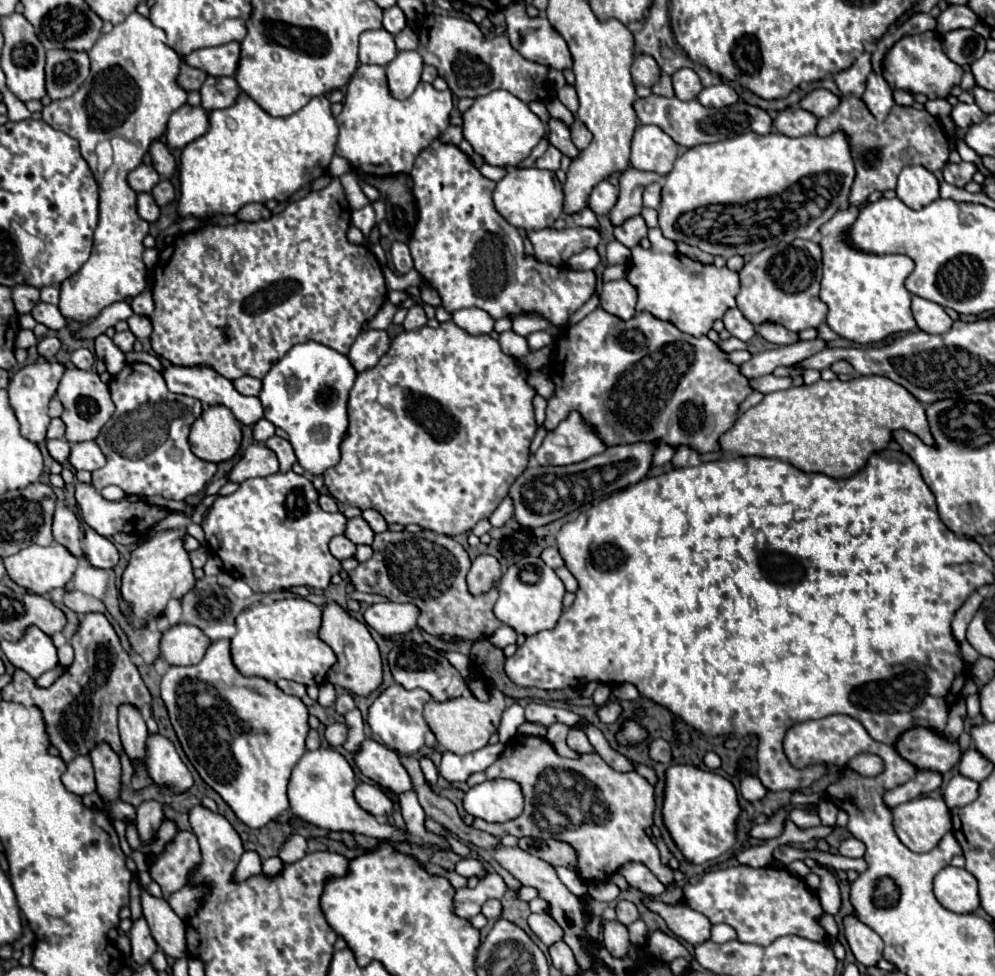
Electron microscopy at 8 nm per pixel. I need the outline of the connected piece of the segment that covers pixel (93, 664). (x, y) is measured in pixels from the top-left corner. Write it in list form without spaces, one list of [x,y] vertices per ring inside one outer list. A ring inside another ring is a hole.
[[[84,615],[80,619],[78,631],[70,639],[70,645],[76,653],[74,663],[58,677],[52,687],[34,687],[34,679],[28,673],[16,669],[12,683],[2,689],[2,699],[40,707],[48,725],[50,741],[66,763],[78,755],[90,755],[90,751],[100,743],[108,743],[120,755],[122,743],[118,735],[118,709],[122,705],[132,705],[136,709],[150,705],[150,691],[140,679],[140,673],[132,665],[130,657],[124,653],[116,631],[104,615]]]

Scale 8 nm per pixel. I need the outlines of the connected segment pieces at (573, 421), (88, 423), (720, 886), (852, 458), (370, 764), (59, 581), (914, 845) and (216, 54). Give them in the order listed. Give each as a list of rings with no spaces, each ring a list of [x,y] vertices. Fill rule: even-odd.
[[[570,413],[566,421],[546,435],[534,457],[540,465],[570,465],[598,455],[604,449],[606,445],[580,421],[580,415]]]
[[[68,365],[64,377],[60,379],[58,399],[64,405],[62,421],[66,425],[66,441],[68,443],[82,443],[82,441],[94,441],[104,427],[104,423],[114,415],[114,403],[108,391],[108,385],[100,381],[98,373],[92,371],[82,371],[72,365]]]
[[[736,865],[710,871],[698,883],[684,885],[684,901],[688,907],[706,915],[710,923],[726,923],[734,927],[738,941],[742,943],[770,945],[776,937],[790,933],[824,945],[828,943],[828,933],[818,923],[824,913],[818,895],[810,891],[802,877],[792,875],[788,869],[752,869],[746,865]]]
[[[878,375],[850,381],[820,379],[810,387],[768,393],[762,403],[740,415],[736,425],[720,437],[720,445],[726,453],[776,457],[806,473],[848,479],[868,463],[872,453],[886,449],[898,429],[912,431],[926,445],[936,447],[924,405],[902,385]]]
[[[366,739],[362,751],[356,755],[356,765],[364,777],[396,795],[412,789],[412,779],[400,763],[398,753],[382,743]]]
[[[52,543],[48,547],[30,545],[28,549],[22,549],[20,553],[6,557],[4,567],[8,569],[8,577],[14,579],[18,585],[26,587],[28,591],[32,591],[36,595],[44,595],[44,593],[50,593],[52,589],[62,589],[72,581],[76,569],[78,569],[78,557],[74,557],[60,543]]]
[[[918,797],[892,809],[898,839],[914,853],[932,851],[952,829],[950,809],[944,799]]]
[[[228,43],[220,47],[210,49],[198,49],[196,53],[190,53],[184,57],[190,65],[196,65],[204,69],[208,75],[214,77],[234,77],[240,65],[240,43]]]

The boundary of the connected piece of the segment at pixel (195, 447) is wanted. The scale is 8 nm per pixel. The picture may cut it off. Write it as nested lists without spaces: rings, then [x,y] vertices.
[[[208,407],[192,425],[190,445],[192,453],[210,463],[222,463],[240,449],[242,431],[234,415],[222,407]]]

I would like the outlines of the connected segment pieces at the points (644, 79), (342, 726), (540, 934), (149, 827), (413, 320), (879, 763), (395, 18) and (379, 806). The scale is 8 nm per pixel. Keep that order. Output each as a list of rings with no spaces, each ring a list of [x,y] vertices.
[[[638,55],[632,63],[632,81],[636,85],[652,87],[660,79],[660,67],[650,55]]]
[[[334,723],[334,725],[326,727],[326,739],[328,739],[330,747],[340,749],[346,743],[346,737],[348,737],[348,725],[346,723]]]
[[[532,913],[528,917],[528,925],[544,945],[552,945],[562,939],[560,925],[556,925],[556,921],[548,913]]]
[[[144,801],[136,809],[136,829],[138,829],[140,841],[150,841],[156,829],[160,827],[162,819],[164,819],[162,805],[158,801]]]
[[[416,303],[416,305],[412,305],[410,309],[408,309],[408,315],[406,315],[406,319],[404,319],[404,329],[406,331],[412,331],[412,329],[418,329],[418,327],[424,327],[426,325],[426,313],[424,313],[424,307],[420,305],[420,303]]]
[[[862,753],[852,759],[852,771],[856,771],[862,777],[876,777],[884,771],[884,761],[878,755]]]
[[[390,7],[390,9],[384,9],[384,29],[392,35],[398,35],[402,29],[406,27],[406,19],[404,19],[404,13],[400,11],[400,7]]]
[[[358,783],[356,791],[354,791],[354,797],[358,801],[358,805],[368,811],[370,815],[374,817],[390,817],[394,807],[392,807],[392,801],[390,797],[376,785],[370,785],[370,783]]]

